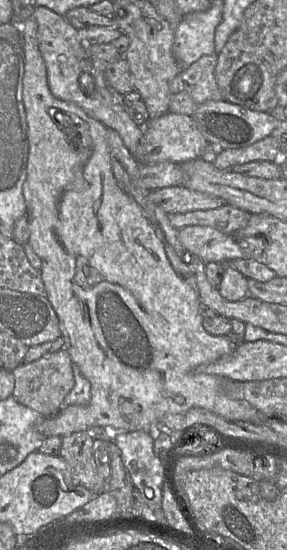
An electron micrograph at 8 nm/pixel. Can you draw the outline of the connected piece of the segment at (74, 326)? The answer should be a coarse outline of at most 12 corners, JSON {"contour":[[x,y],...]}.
{"contour":[[21,24],[28,243],[87,405],[36,430],[265,425],[107,127]]}

